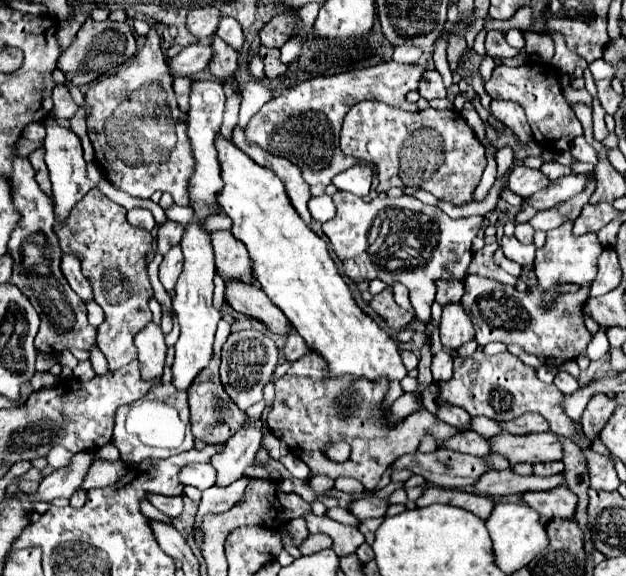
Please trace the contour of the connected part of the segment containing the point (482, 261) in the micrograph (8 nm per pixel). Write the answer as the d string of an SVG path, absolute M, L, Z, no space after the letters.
M491 243L491 245L485 245L483 249L479 251L473 251L473 261L471 261L471 267L469 267L469 273L473 275L481 275L481 277L487 277L487 279L495 279L499 283L505 283L505 285L517 285L517 279L511 277L509 273L505 273L503 269L499 269L495 263L493 263L493 253L497 251L497 243Z

